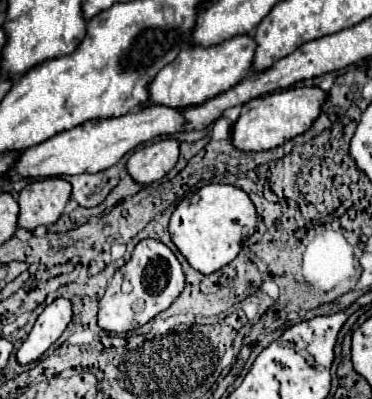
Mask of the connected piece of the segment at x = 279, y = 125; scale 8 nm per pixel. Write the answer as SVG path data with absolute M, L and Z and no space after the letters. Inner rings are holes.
M316 86L288 88L288 90L266 94L262 98L254 98L242 106L242 114L232 126L230 140L238 150L244 152L260 152L260 150L272 150L276 146L282 146L284 142L292 140L298 134L304 134L312 126L312 122L320 114L324 100L326 100L326 92L322 92Z

